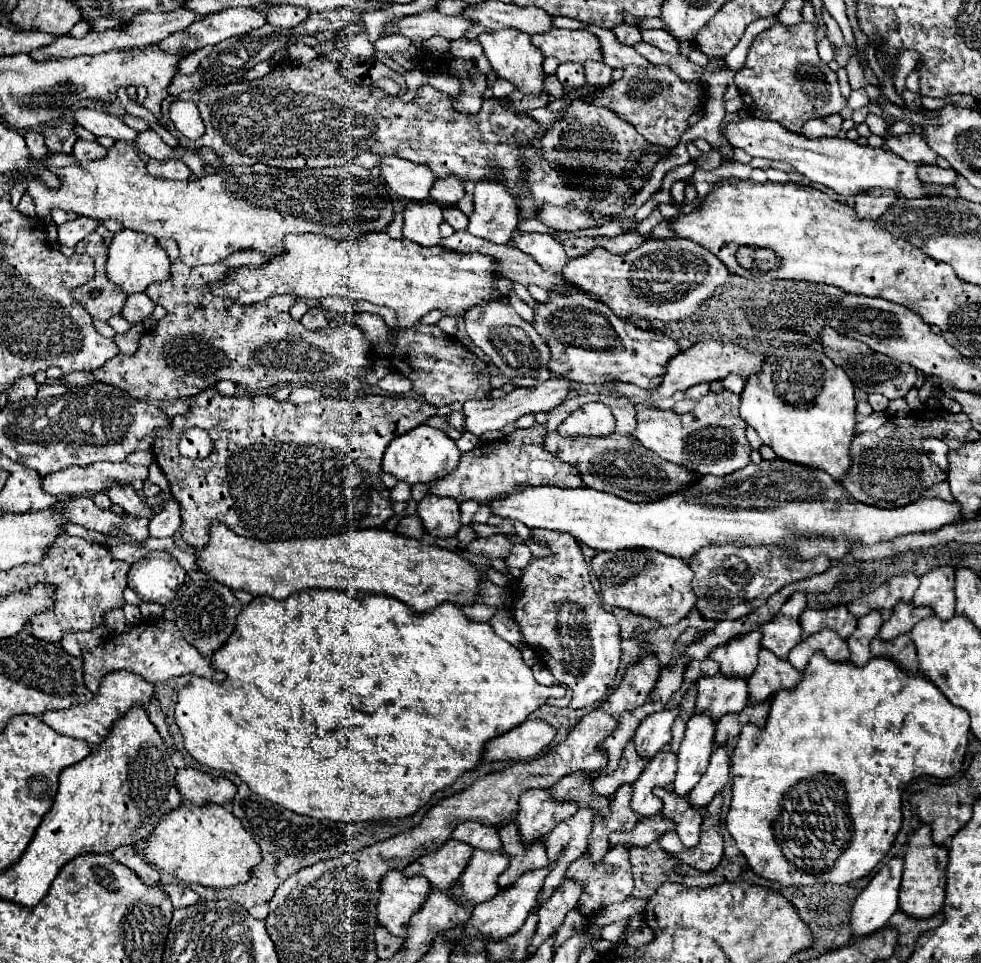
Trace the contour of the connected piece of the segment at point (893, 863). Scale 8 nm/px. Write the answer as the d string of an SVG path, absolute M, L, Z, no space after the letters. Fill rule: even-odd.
M889 858L889 868L881 868L857 896L851 910L853 936L867 936L885 928L889 918L899 910L899 884L905 860Z

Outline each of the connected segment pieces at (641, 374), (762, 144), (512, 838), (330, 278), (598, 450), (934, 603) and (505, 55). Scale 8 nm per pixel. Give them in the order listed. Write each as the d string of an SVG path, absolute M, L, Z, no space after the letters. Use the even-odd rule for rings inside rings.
M577 288L573 292L547 290L547 294L547 302L535 302L533 306L533 328L549 346L549 370L553 376L565 376L583 384L621 380L641 388L655 388L665 374L669 358L681 352L673 338L637 326L633 328L631 322L617 318L603 302L589 298Z
M749 118L749 120L735 120L729 122L725 128L727 140L731 146L745 150L749 156L755 158L769 158L769 160L783 160L791 164L797 172L807 176L813 184L825 186L833 190L841 200L857 198L867 194L871 188L889 188L901 198L919 198L925 196L927 184L917 178L917 170L923 164L909 164L901 156L893 154L885 148L871 148L867 144L853 142L849 138L807 138L803 134L789 132L777 122Z
M509 822L499 828L499 838L503 842L503 852L511 856L509 868L499 876L499 886L511 886L523 872L545 868L549 864L545 842L537 840L537 844L521 844L521 836L517 836L517 824Z
M313 232L285 238L285 252L267 260L261 268L239 268L223 280L211 282L209 292L231 298L237 304L257 304L275 294L293 294L305 300L327 296L367 300L397 312L397 328L417 324L427 312L439 308L447 316L461 316L465 310L487 300L501 298L491 286L495 276L493 260L477 252L453 252L441 246L421 246L411 240L393 240L387 232L369 232L365 240L343 244Z
M569 394L565 404L559 404L553 408L553 412L547 412L547 444L545 450L553 452L559 456L563 462L569 462L579 468L581 478L587 488L601 490L615 494L619 498L631 500L631 502L653 502L657 498L663 498L667 494L673 494L681 490L685 484L693 482L697 478L695 472L689 472L683 466L671 464L667 460L661 460L657 454L649 452L643 448L631 432L637 426L637 406L629 402L625 396L615 396L615 394ZM587 402L603 402L611 408L615 420L617 420L617 430L609 436L575 436L575 438L563 438L557 432L557 426L569 416L569 412L581 408Z
M939 566L931 568L931 572L921 576L921 584L913 596L915 606L931 606L941 620L949 620L955 616L955 568Z
M503 28L503 30L483 32L477 36L477 40L483 46L483 52L499 78L513 82L523 94L543 92L543 60L545 58L541 56L541 50L531 44L525 32L517 32L517 28Z

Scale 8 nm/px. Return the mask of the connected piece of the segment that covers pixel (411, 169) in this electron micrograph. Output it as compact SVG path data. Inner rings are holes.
M381 154L379 170L387 188L393 190L397 196L419 202L429 198L435 176L427 166L413 164L411 160L401 160L399 156Z

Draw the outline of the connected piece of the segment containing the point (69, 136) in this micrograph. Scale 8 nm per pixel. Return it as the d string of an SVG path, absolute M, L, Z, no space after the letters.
M61 122L59 126L51 126L51 124L45 126L43 136L45 136L45 144L49 146L51 152L65 152L65 154L73 152L73 144L77 140L73 126L67 122Z

